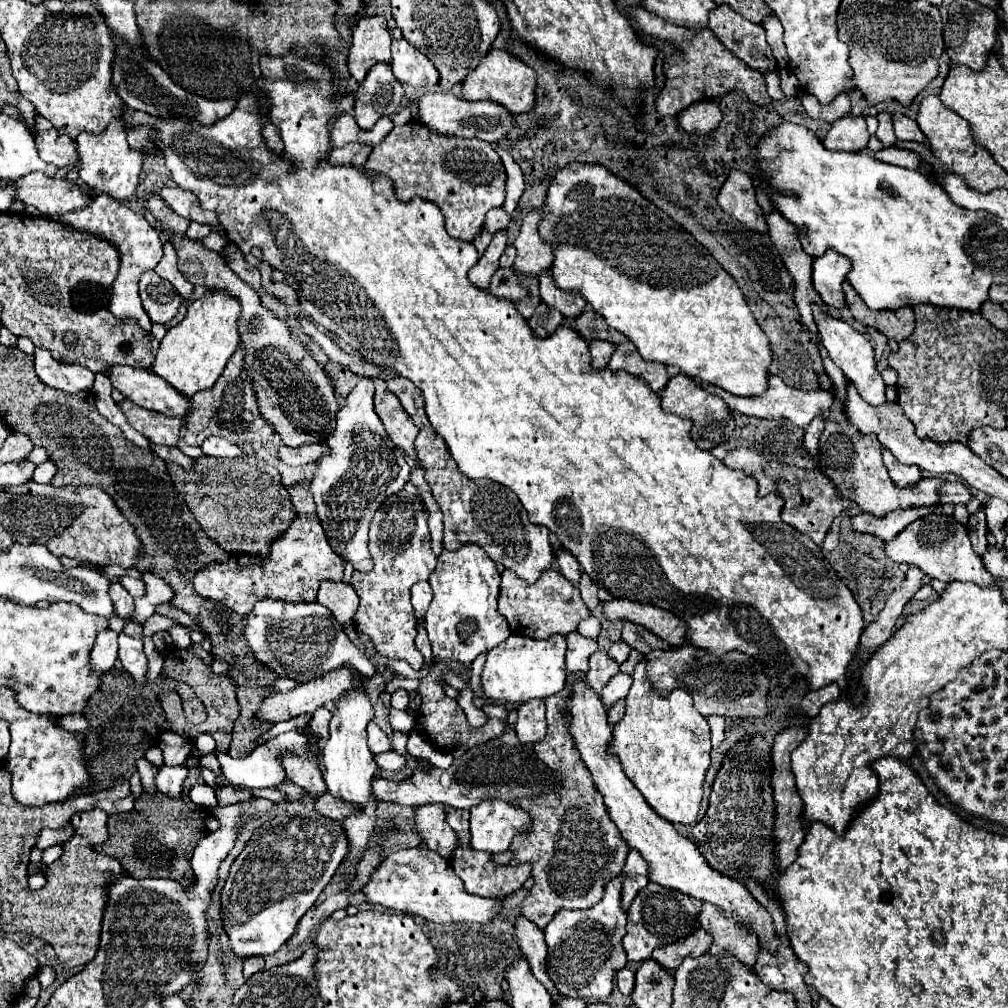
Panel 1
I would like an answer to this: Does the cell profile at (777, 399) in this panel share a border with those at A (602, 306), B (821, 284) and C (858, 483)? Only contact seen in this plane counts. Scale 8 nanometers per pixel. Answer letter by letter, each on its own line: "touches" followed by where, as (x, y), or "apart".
A: touches (732, 392)
B: apart
C: touches (831, 404)

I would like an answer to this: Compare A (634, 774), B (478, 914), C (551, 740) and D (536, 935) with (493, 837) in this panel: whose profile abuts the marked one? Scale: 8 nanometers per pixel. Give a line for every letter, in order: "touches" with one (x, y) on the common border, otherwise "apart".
A: apart
B: apart
C: touches (526, 827)
D: apart

